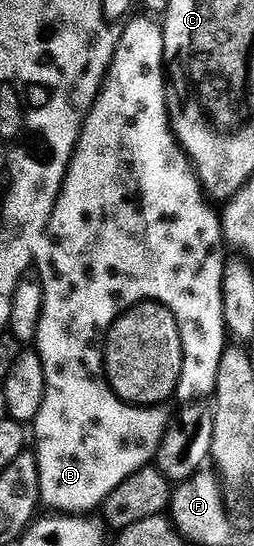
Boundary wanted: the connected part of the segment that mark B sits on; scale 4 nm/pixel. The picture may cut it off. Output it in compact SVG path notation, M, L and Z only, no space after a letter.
M143 17L134 19L129 26L125 25L121 29L108 76L100 87L100 95L92 105L91 112L84 120L76 151L72 154L56 207L48 221L47 235L36 250L34 263L34 270L40 275L44 293L44 307L35 345L40 351L48 385L46 396L42 400L42 408L38 408L38 416L30 426L31 437L32 434L36 437L34 455L40 477L40 501L44 506L49 506L49 511L73 516L84 516L97 511L103 507L104 499L109 498L130 476L134 476L134 472L157 461L160 443L168 431L170 419L177 407L181 404L195 403L204 398L203 394L211 395L215 391L218 368L226 349L226 341L224 342L226 245L221 215L217 207L210 204L206 197L204 188L200 185L200 177L196 175L192 161L176 141L172 121L168 119L164 27L155 17Z

